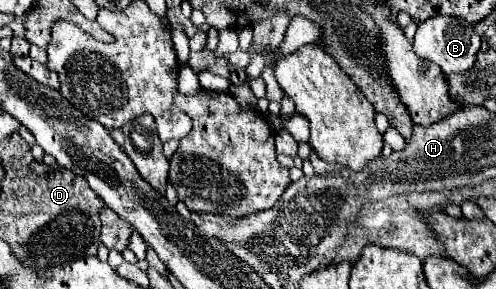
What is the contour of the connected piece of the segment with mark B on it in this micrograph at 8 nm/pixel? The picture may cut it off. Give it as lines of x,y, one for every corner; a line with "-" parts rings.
428,17
426,21
418,23
414,35
414,51
436,63
442,73
464,73
476,61
476,53
480,51
480,37
476,35
474,27
462,17

